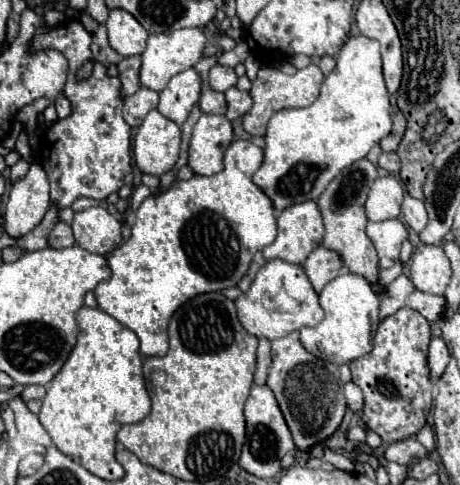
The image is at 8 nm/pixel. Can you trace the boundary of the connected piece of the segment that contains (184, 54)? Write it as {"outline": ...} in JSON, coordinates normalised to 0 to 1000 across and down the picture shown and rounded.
{"outline":[[[389,58],[376,66],[328,70],[320,82],[320,99],[311,107],[311,132],[307,132],[307,153],[302,153],[307,173],[350,190],[380,153],[424,136],[441,120],[446,87],[450,87],[450,78],[437,58]]]}

